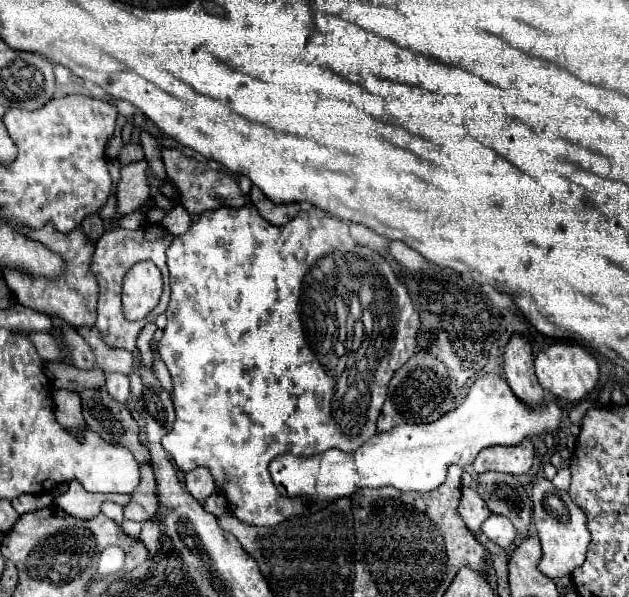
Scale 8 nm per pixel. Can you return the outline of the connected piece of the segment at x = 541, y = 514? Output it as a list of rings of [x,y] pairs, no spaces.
[[[535,479],[533,493],[531,493],[531,503],[533,503],[533,523],[537,529],[537,535],[541,539],[541,561],[539,561],[539,571],[549,577],[549,579],[559,579],[573,569],[581,567],[585,561],[587,545],[591,541],[591,533],[587,531],[587,521],[583,511],[571,501],[567,491],[559,491],[549,479]]]

